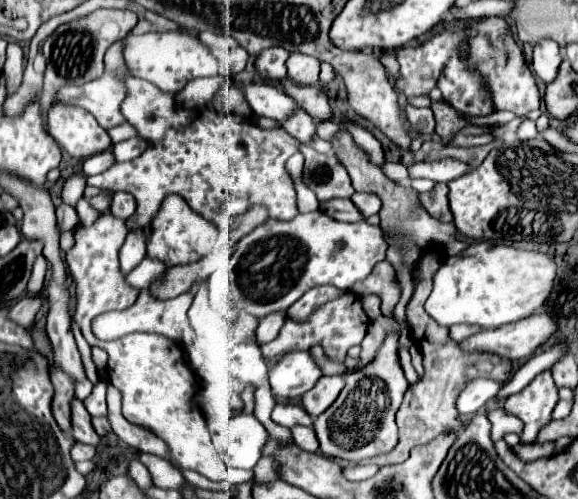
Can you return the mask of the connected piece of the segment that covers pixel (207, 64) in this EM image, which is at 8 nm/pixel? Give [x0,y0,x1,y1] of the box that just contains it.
[122,30,217,93]

